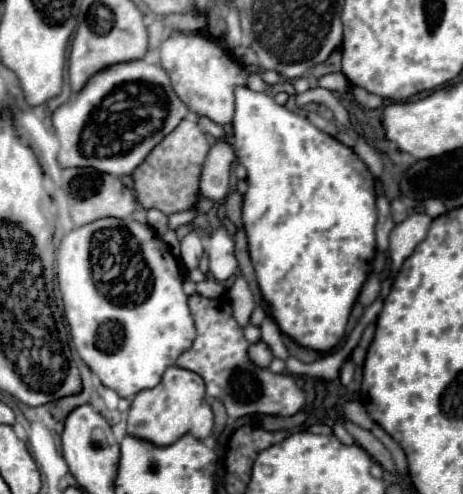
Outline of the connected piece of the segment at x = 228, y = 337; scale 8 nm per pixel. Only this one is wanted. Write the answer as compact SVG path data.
M192 294L190 296L190 312L196 324L196 340L194 344L180 354L178 358L178 366L192 370L196 374L200 374L206 382L206 394L220 400L226 406L226 412L230 418L242 418L248 414L274 414L274 416L292 416L298 410L302 410L304 402L306 402L306 394L302 388L296 386L294 378L288 374L274 374L268 368L260 368L256 366L250 358L248 358L248 340L244 338L242 328L238 326L232 308L228 304L230 300L226 296L218 296L218 298L206 298L200 294Z

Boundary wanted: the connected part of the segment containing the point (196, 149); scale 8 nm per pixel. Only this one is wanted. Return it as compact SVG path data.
M184 118L172 134L168 134L150 154L148 158L134 170L134 190L138 202L150 210L158 208L164 214L174 214L182 210L194 208L200 196L200 174L206 160L210 144L204 132L198 128L196 120Z

